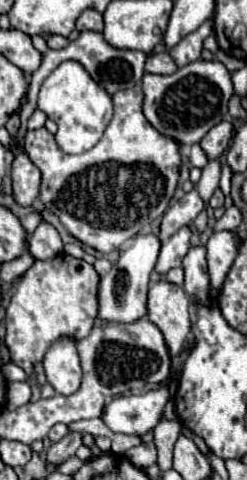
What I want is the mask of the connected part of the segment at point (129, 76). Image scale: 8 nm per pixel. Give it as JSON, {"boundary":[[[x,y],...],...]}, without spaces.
{"boundary":[[[81,32],[81,36],[75,40],[75,42],[69,42],[67,48],[61,48],[61,50],[51,50],[45,46],[45,40],[40,35],[33,36],[33,44],[35,48],[39,48],[39,52],[45,52],[43,54],[43,62],[41,66],[31,74],[31,84],[29,84],[29,98],[27,98],[27,104],[25,108],[21,110],[21,124],[25,128],[25,122],[27,118],[33,114],[33,110],[37,108],[37,92],[43,84],[43,80],[47,78],[47,74],[51,70],[55,70],[61,62],[65,60],[77,60],[83,64],[83,68],[89,72],[89,76],[107,92],[107,94],[115,94],[119,90],[127,90],[127,88],[133,88],[141,82],[141,76],[145,74],[145,60],[149,54],[145,52],[135,52],[135,50],[119,50],[119,48],[113,48],[109,46],[105,40],[103,40],[103,34],[101,32]]]}

